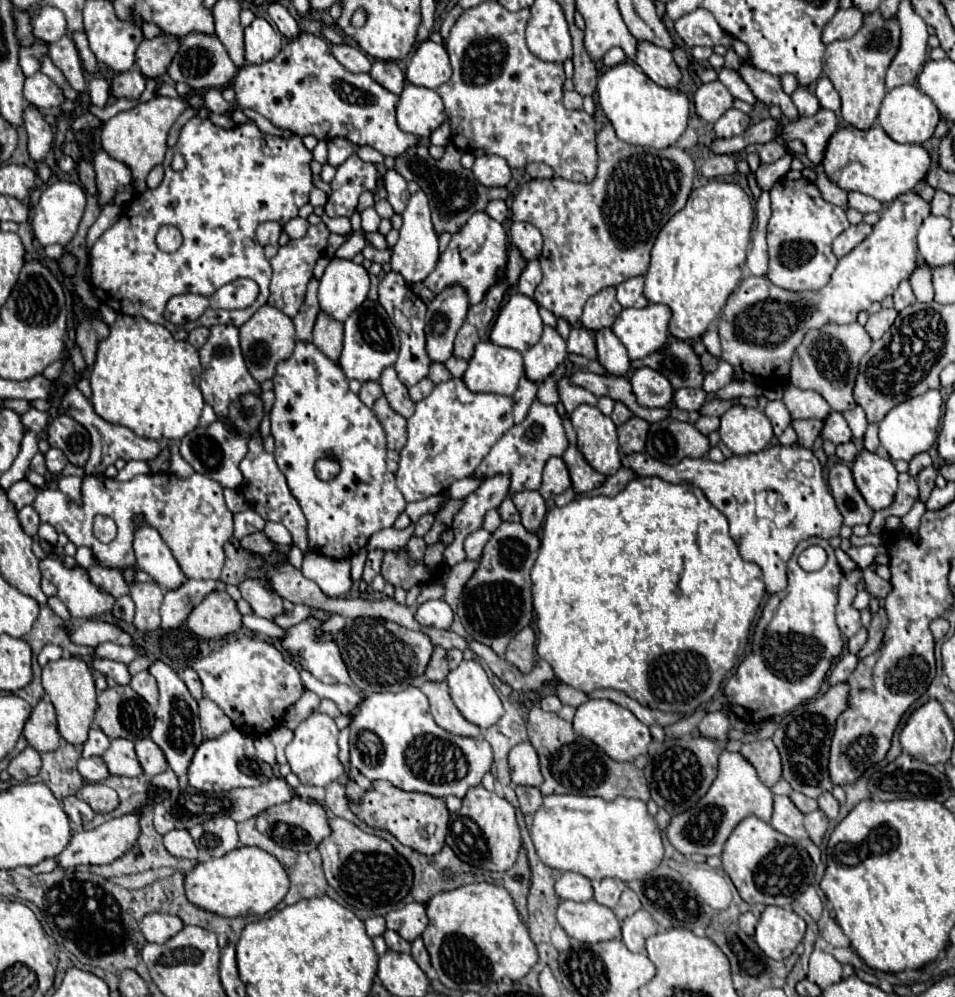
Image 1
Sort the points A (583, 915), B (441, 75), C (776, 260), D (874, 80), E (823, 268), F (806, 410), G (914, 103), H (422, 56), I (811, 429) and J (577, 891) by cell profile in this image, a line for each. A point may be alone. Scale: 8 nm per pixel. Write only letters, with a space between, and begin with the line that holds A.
A
B H
C E
D
F
G
I
J

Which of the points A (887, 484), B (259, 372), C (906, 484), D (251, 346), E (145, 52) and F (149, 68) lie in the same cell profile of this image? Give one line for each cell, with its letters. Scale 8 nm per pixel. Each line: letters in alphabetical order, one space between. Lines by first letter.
A
B D
C
E F

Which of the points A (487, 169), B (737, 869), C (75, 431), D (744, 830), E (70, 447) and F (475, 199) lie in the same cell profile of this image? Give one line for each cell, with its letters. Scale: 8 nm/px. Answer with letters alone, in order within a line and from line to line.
A
B D
C E
F

